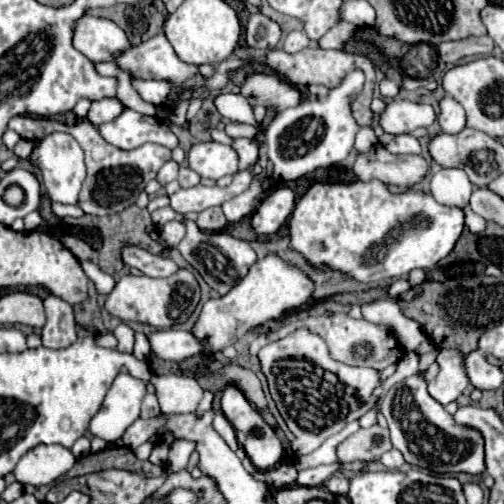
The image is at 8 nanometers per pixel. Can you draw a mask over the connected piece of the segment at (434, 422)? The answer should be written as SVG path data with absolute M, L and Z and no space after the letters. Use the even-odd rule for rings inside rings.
M435 348L428 354L420 356L418 372L410 378L404 378L402 382L394 384L384 400L380 402L380 410L384 418L388 420L390 438L396 450L402 452L404 460L412 466L426 468L434 474L458 474L466 472L470 476L482 476L484 466L484 438L476 428L460 426L454 422L454 418L448 414L445 408L428 394L426 380L422 374L428 370L429 365L436 361L439 350ZM444 434L452 438L444 438Z

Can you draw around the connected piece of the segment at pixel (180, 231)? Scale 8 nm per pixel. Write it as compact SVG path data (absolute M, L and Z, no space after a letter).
M178 220L168 222L168 224L164 224L164 226L160 228L160 238L162 238L168 246L180 244L180 240L184 238L184 234L186 234L186 224L182 224L182 222L178 222Z

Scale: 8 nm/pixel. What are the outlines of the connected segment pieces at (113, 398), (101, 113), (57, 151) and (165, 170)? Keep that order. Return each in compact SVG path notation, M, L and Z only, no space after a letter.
M120 372L112 382L100 410L90 420L92 436L106 442L116 442L124 436L126 428L140 416L140 404L146 396L146 382Z
M104 98L92 104L90 112L88 112L88 120L94 126L100 126L104 122L112 122L120 112L124 110L124 104L118 98Z
M52 132L44 140L36 142L36 150L32 152L32 158L40 166L42 182L46 186L46 194L52 202L60 204L78 204L78 192L86 178L86 166L84 166L84 152L76 140L64 132Z
M170 160L170 162L166 162L166 164L158 170L156 180L158 180L162 186L166 186L168 182L176 180L176 176L178 176L178 164L176 164L174 160Z

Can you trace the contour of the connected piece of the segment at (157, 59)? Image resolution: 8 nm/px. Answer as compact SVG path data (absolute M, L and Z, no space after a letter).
M156 34L144 44L130 48L128 52L116 58L118 66L136 78L156 78L172 80L174 86L180 86L186 78L198 72L198 66L182 62L164 34Z

